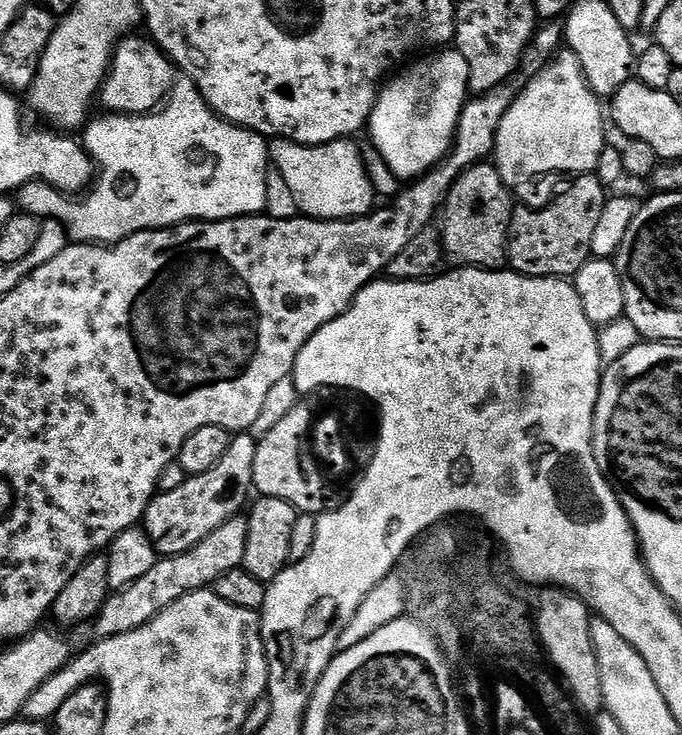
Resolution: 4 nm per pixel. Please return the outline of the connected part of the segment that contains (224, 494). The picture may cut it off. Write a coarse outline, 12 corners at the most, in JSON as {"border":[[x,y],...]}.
{"border":[[233,435],[214,470],[153,496],[161,557],[198,546],[254,492],[257,443]]}

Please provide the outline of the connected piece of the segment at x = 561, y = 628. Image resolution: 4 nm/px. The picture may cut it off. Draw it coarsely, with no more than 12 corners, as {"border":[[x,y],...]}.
{"border":[[565,588],[541,592],[539,643],[571,699],[604,708],[593,613]]}

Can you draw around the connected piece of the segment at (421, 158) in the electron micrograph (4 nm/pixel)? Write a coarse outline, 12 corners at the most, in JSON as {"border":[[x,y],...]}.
{"border":[[460,52],[381,87],[366,129],[401,182],[452,151],[470,96]]}

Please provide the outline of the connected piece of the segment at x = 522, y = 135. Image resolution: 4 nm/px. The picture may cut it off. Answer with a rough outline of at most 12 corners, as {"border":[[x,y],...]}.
{"border":[[564,50],[496,131],[505,185],[592,174],[606,108]]}

